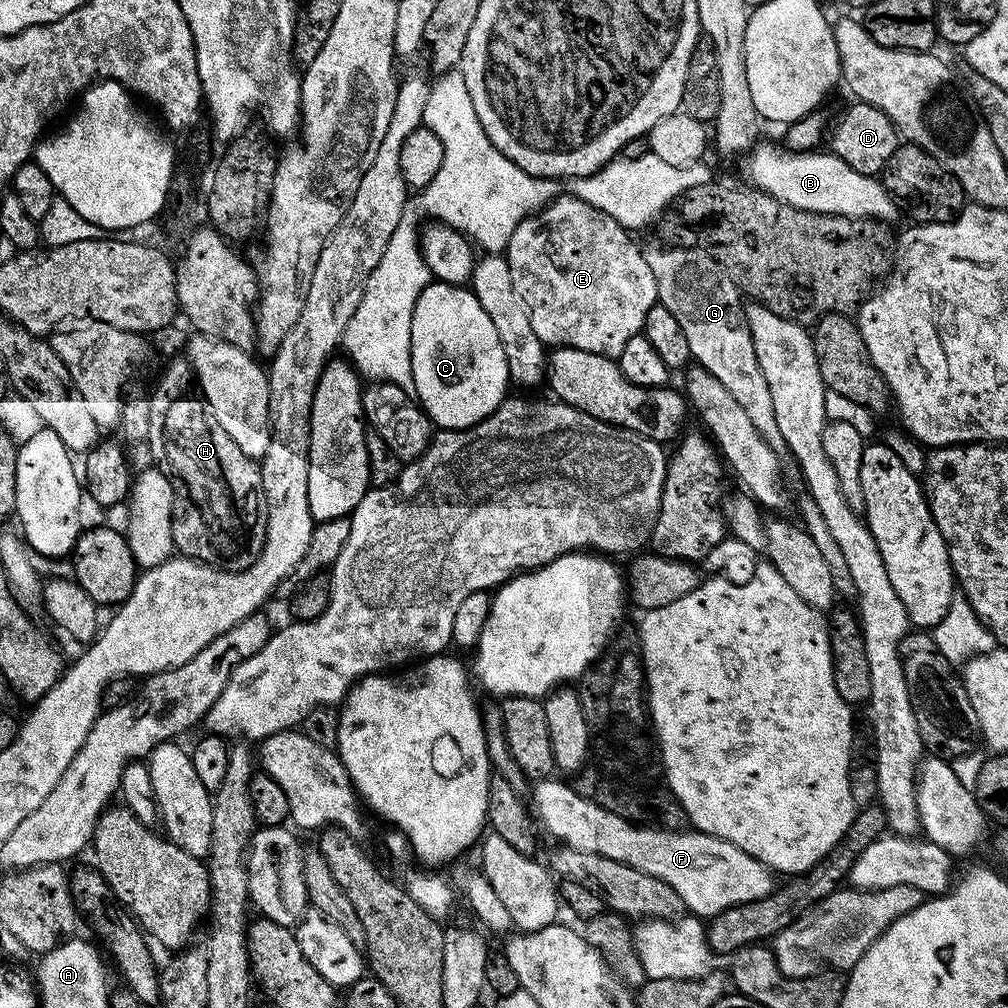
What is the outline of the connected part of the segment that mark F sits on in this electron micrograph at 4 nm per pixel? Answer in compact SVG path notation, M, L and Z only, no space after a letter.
M557 778L539 781L530 796L530 808L538 821L539 827L549 832L563 847L574 850L586 850L594 854L602 854L606 858L614 858L614 862L622 862L626 866L634 866L634 870L642 870L642 874L650 874L666 886L674 890L674 894L689 913L701 918L711 918L730 907L738 907L742 903L750 903L766 898L774 889L774 873L758 858L750 858L746 850L738 850L730 842L717 836L695 830L673 830L671 828L639 828L631 824L631 819L614 814L610 809L597 804L595 800L580 795L571 783L563 784Z

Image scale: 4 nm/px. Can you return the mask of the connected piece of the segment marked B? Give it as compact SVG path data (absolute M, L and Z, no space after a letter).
M760 142L747 153L748 176L752 179L749 181L760 191L768 192L798 210L810 210L831 216L862 216L881 222L889 222L888 220L898 216L892 195L884 189L883 183L876 176L850 170L850 166L842 162L842 158L833 156L828 150L793 152L777 144Z

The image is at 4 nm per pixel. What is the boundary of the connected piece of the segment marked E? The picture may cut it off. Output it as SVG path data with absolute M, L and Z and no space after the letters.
M567 194L557 195L556 199L551 200L545 208L540 209L532 216L526 217L518 226L518 230L514 230L514 234L510 234L510 242L506 249L506 259L510 266L510 278L514 282L514 290L518 290L518 298L522 298L524 311L530 318L530 326L534 330L534 334L538 334L538 338L544 345L577 348L578 350L586 350L590 354L602 354L603 356L618 358L622 354L626 342L630 342L630 338L641 335L645 331L644 323L647 322L652 307L655 309L658 304L656 283L641 245L636 245L628 236L631 236L629 229L624 228L618 222L614 222L614 218L610 218L610 214L602 214L602 210L594 210L594 206Z

